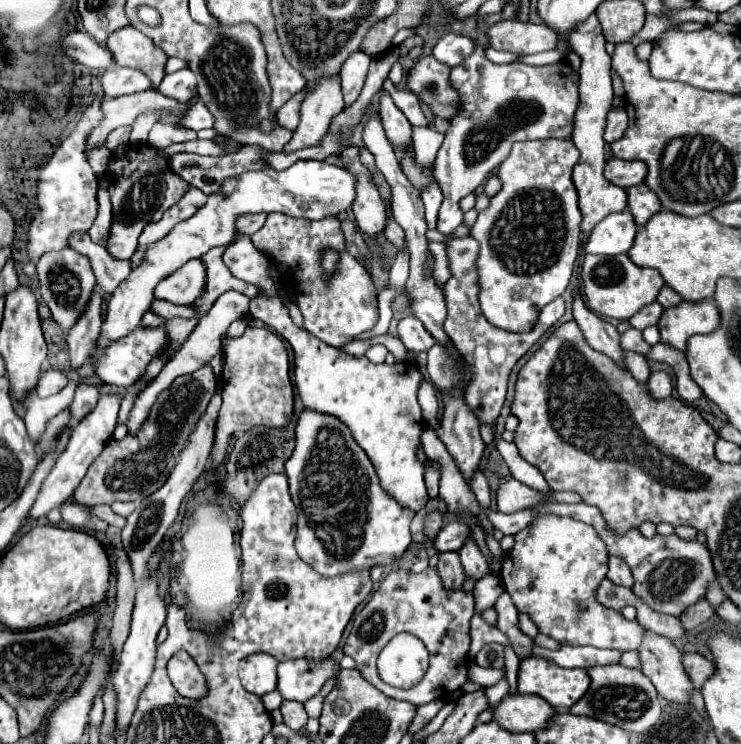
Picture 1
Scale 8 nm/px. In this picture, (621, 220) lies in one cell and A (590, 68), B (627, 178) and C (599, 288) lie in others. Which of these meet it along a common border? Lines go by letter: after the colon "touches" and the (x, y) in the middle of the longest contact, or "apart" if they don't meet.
A: touches (605, 217)
B: apart
C: touches (606, 254)

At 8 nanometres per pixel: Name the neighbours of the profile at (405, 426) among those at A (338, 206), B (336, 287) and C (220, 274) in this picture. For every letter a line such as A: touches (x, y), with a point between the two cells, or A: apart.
A: touches (232, 238)
B: touches (321, 339)
C: touches (238, 278)

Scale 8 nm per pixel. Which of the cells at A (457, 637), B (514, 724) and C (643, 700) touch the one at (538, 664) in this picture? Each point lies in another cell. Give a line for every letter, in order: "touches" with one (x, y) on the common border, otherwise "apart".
A: apart
B: touches (539, 696)
C: touches (586, 690)

